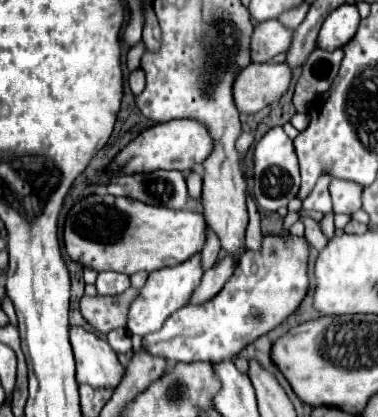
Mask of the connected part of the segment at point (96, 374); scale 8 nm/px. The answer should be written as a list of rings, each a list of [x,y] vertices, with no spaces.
[[[71,328],[71,346],[77,362],[77,382],[115,390],[125,374],[111,346],[83,328]]]

